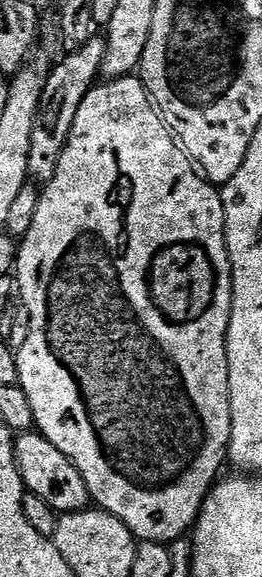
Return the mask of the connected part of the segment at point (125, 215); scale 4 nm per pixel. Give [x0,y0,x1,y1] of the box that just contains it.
[16,75,234,545]

